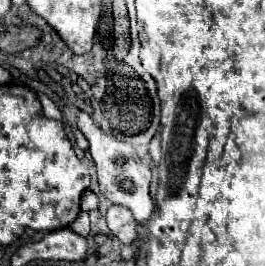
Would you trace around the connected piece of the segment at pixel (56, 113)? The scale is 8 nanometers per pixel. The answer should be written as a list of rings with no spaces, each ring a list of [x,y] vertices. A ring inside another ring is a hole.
[[[32,88],[30,89],[37,94],[41,105],[44,105],[42,108],[43,116],[55,120],[60,120],[63,123],[66,122],[60,110],[57,108],[55,103],[47,95],[35,89]]]

